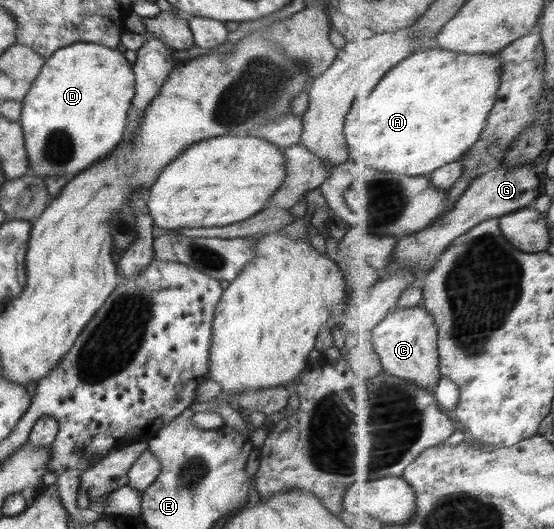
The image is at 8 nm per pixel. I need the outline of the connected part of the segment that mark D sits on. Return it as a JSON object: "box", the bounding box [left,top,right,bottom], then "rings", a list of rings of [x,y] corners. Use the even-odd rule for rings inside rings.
{"box":[20,43,135,178],"rings":[[[71,43],[49,56],[21,102],[20,121],[28,167],[37,178],[73,177],[103,161],[124,141],[127,114],[135,95],[133,64],[119,50],[98,43]]]}

